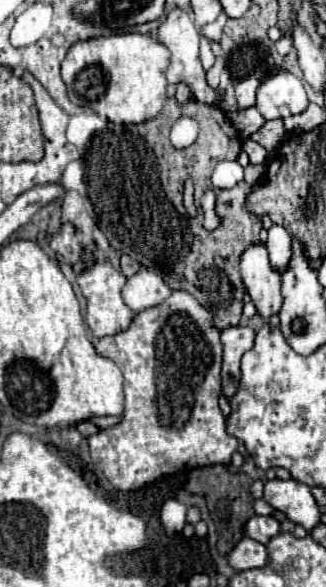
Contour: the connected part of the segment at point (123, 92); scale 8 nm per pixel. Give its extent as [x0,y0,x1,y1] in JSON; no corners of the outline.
[62,33,168,123]

